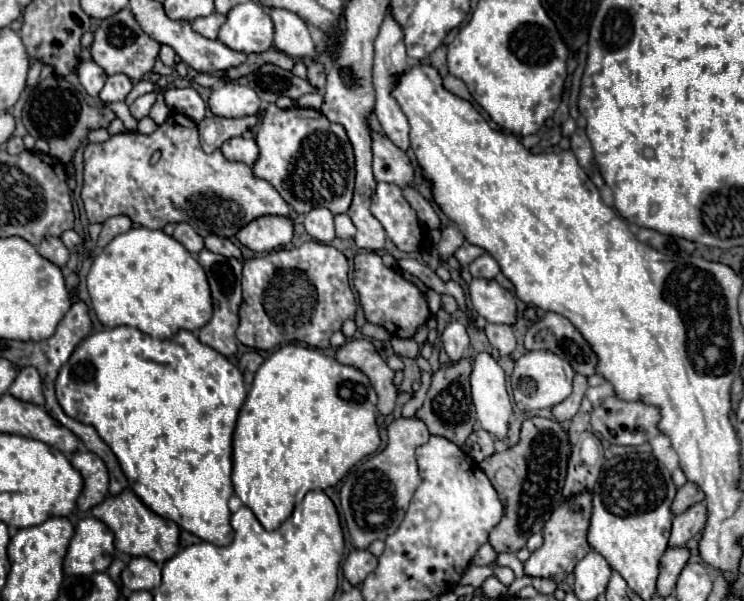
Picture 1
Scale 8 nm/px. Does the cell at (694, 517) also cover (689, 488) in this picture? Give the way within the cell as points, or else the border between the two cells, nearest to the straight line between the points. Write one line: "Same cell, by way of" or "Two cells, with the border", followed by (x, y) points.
Two cells, with the border (674, 515), (680, 514), (681, 512), (688, 510), (690, 507), (693, 507), (693, 504), (705, 502)

